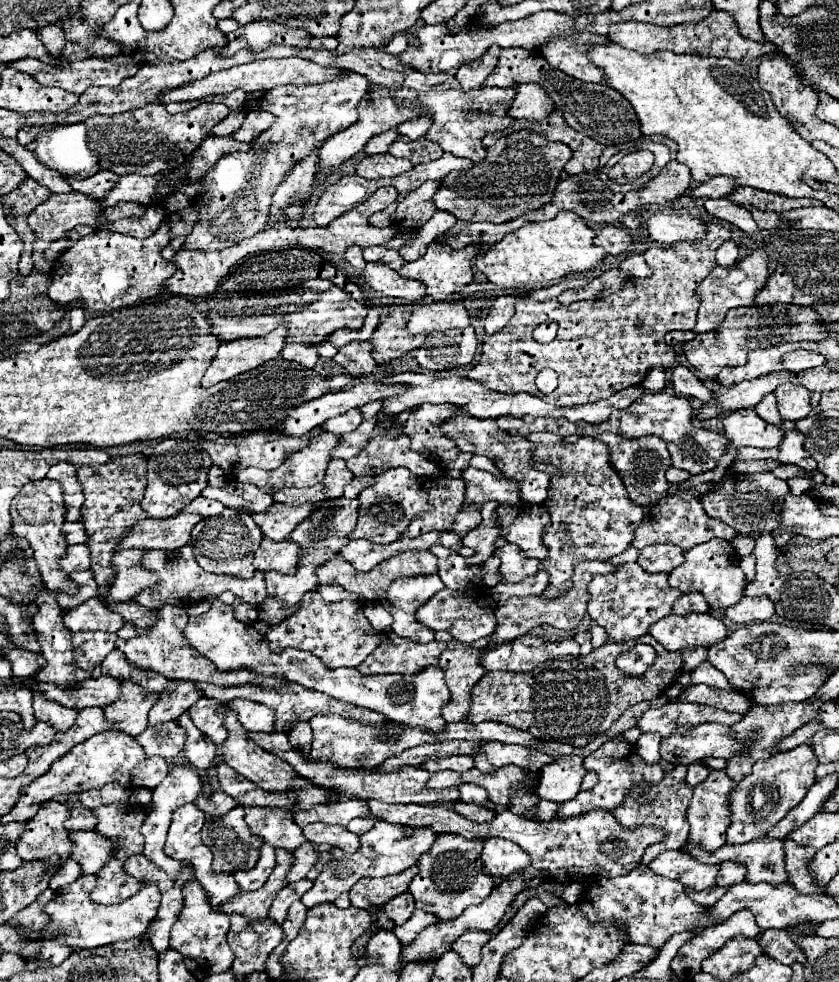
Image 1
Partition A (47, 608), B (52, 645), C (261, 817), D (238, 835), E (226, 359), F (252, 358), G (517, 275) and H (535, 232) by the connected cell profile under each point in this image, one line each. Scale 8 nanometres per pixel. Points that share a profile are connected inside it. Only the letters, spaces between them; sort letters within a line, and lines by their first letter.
A B
C
D
E F
G H

